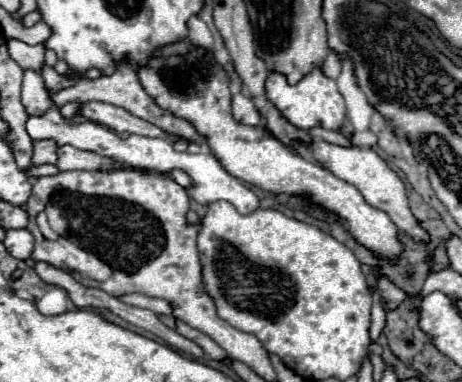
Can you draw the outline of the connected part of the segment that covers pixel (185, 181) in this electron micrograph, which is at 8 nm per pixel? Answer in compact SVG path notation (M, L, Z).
M170 170L170 172L162 174L162 176L168 176L168 178L172 178L172 180L174 180L176 184L180 184L182 188L190 188L190 186L194 186L192 178L190 178L186 172L182 172L182 170Z

